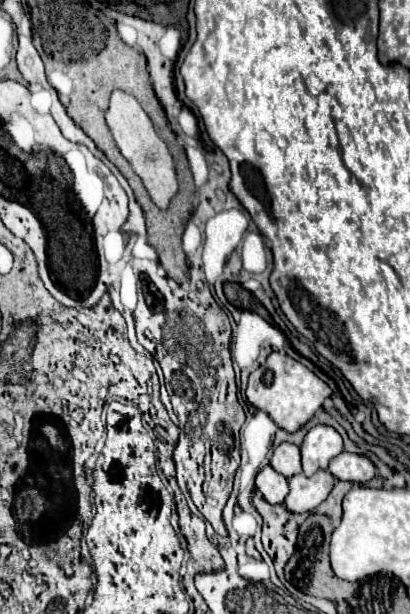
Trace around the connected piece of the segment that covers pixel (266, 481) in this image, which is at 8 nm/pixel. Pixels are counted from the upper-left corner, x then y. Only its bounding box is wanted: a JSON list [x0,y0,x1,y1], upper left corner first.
[255,465,289,505]

